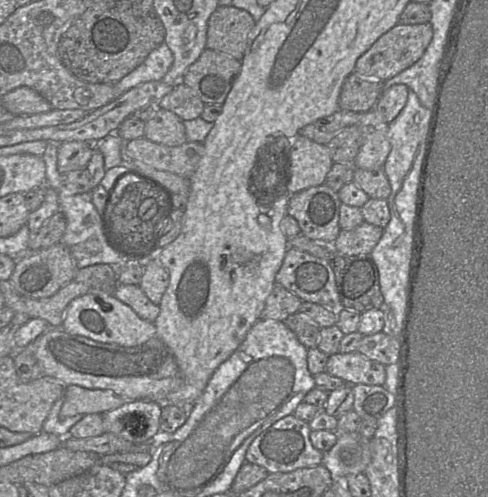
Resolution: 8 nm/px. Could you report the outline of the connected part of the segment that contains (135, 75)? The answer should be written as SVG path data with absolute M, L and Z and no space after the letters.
M163 43L150 53L142 64L114 84L117 96L143 83L161 81L172 64L173 54Z

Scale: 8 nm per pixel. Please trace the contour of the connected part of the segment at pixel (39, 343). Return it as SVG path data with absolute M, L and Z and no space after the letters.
M58 327L49 328L31 344L43 375L50 376L65 386L78 385L88 389L110 390L124 398L150 400L162 407L172 405L165 404L166 397L183 383L171 350L157 336L141 345L126 347L72 335Z

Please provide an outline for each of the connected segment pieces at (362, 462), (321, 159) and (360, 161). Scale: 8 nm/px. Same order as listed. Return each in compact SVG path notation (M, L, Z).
M358 431L338 433L337 442L323 453L322 465L330 471L335 480L343 480L347 475L365 472L372 460L372 442Z
M296 135L290 140L291 195L325 183L333 160L326 145Z
M374 108L362 113L358 128L362 136L362 144L354 159L355 169L378 170L390 153L391 144L388 139L388 126Z

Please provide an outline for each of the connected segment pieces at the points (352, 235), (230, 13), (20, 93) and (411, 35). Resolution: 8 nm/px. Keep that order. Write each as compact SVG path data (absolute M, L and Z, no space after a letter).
M363 222L352 230L341 230L332 249L345 256L368 255L383 235L384 229Z
M218 6L208 19L206 48L242 61L249 34L255 24L246 10Z
M28 87L16 88L2 96L4 108L14 116L30 116L53 110L38 92Z
M430 23L396 24L357 59L354 72L366 79L386 81L415 64L424 54L432 36L433 29Z

